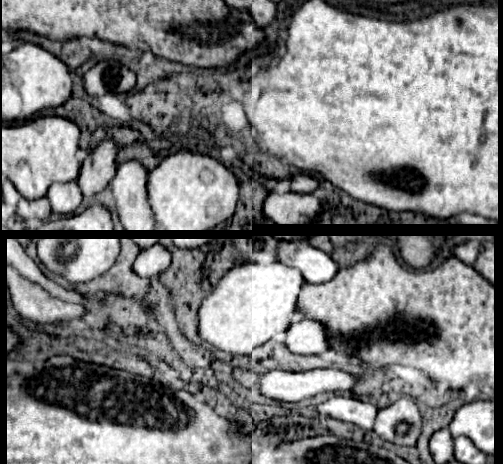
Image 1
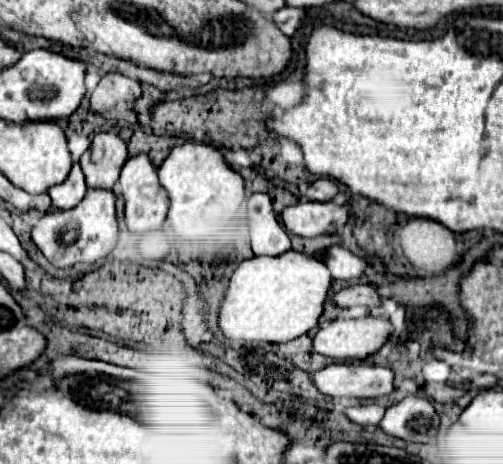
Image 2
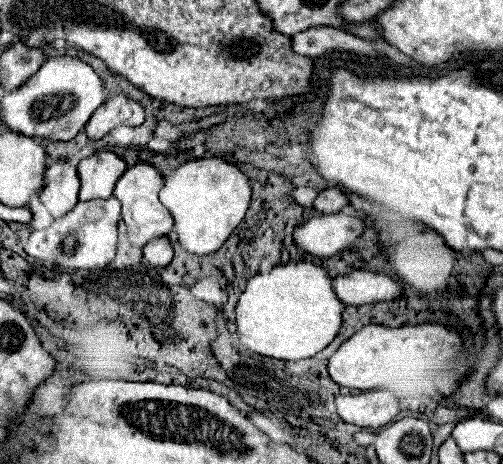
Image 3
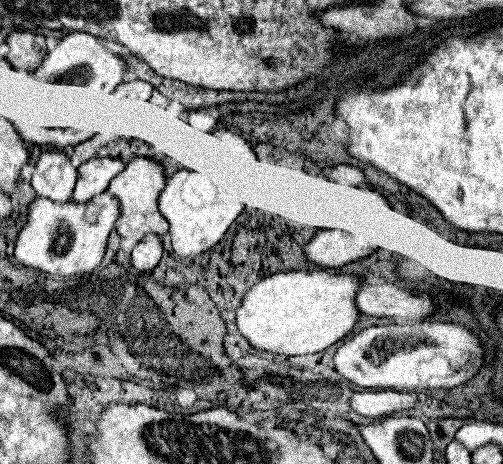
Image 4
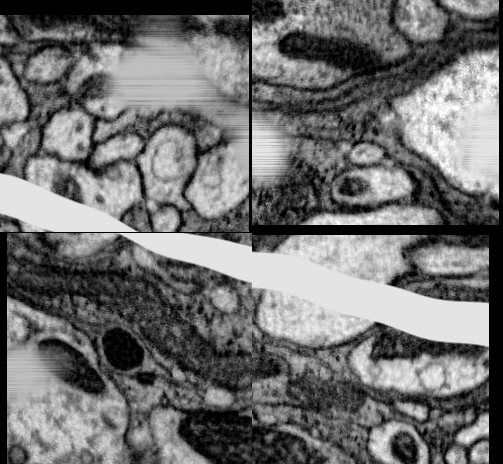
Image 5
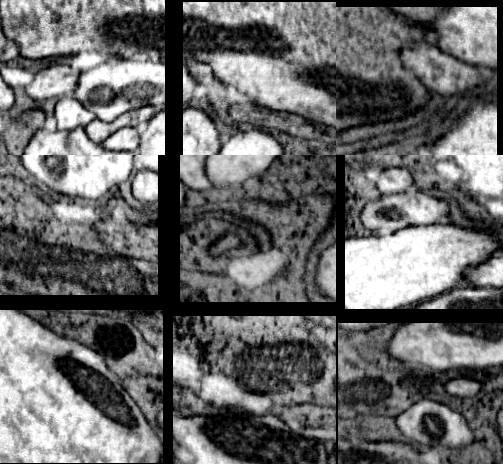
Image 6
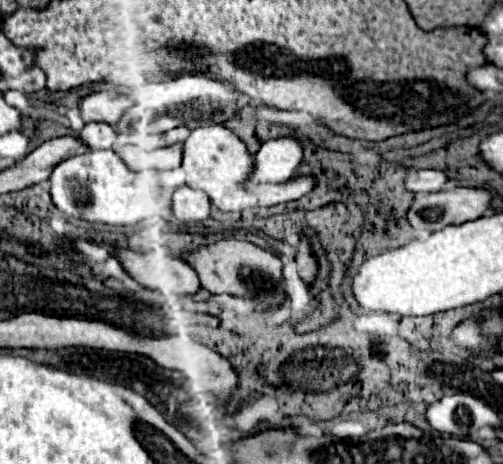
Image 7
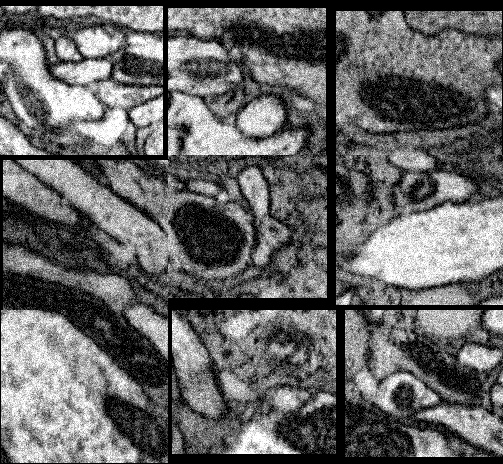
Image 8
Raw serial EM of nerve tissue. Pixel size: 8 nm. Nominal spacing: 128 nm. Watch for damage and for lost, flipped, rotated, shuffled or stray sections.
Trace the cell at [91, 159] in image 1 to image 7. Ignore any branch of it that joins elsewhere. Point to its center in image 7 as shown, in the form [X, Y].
[165, 159]

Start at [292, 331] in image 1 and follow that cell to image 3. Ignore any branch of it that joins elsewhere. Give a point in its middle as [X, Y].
[375, 356]

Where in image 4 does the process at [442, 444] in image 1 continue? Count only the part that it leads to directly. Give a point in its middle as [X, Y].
[459, 460]

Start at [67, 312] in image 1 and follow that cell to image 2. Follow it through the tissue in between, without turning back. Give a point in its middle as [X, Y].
[10, 269]

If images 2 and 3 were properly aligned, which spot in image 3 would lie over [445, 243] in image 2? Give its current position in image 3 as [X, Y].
[440, 260]

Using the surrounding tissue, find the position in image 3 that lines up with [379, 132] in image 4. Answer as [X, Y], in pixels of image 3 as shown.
[383, 158]

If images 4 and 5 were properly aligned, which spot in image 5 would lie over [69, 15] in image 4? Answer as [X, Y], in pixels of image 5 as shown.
[77, 24]

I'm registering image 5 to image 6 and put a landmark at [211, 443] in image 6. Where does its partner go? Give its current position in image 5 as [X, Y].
[209, 451]

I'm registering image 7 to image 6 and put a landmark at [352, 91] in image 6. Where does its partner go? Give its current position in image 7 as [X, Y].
[373, 92]

